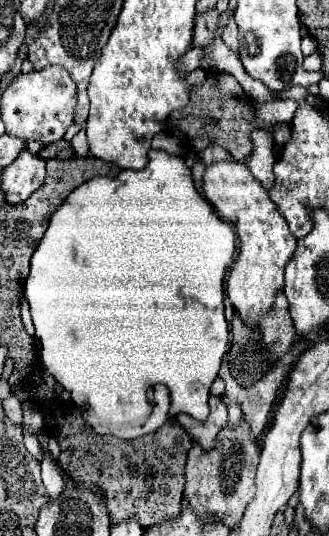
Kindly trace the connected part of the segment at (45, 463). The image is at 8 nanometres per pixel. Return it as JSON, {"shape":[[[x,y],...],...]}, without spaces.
{"shape":[[[46,453],[42,459],[42,483],[50,501],[56,501],[64,489],[64,475],[58,463],[54,463],[54,459],[50,457],[50,453]]]}

